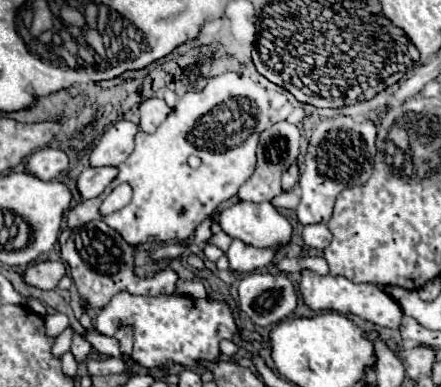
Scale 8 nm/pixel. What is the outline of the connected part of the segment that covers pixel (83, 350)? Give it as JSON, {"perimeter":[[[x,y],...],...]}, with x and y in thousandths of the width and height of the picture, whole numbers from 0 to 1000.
{"perimeter":[[[168,858],[168,873],[163,873],[163,915],[172,920],[172,930],[177,930],[177,935],[195,930],[200,915],[204,915],[204,904],[209,904],[209,894],[204,894],[204,884],[190,873],[190,863]]]}

